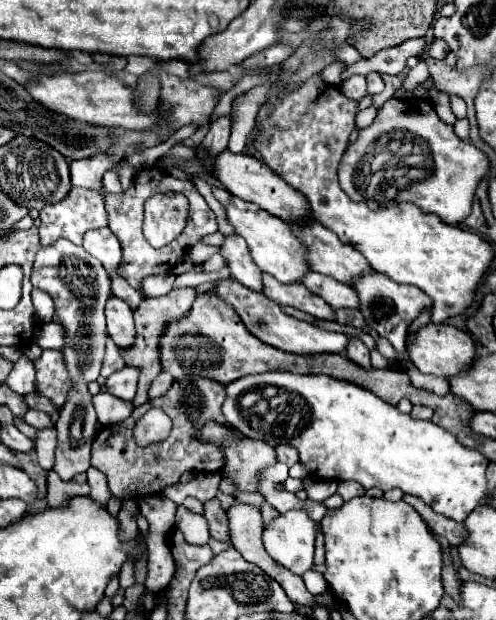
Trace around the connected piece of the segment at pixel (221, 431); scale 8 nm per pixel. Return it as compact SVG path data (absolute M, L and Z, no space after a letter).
M205 424L201 430L199 430L199 436L203 436L205 440L209 442L217 442L221 448L223 448L223 454L225 454L225 466L223 466L223 472L229 476L229 478L223 478L221 480L221 486L219 490L223 494L233 494L237 488L239 490L247 490L247 492L257 492L257 472L265 466L271 466L275 464L275 448L271 448L267 442L261 442L261 440L251 440L251 438L239 438L235 432L227 430L225 426L219 426L219 424Z

